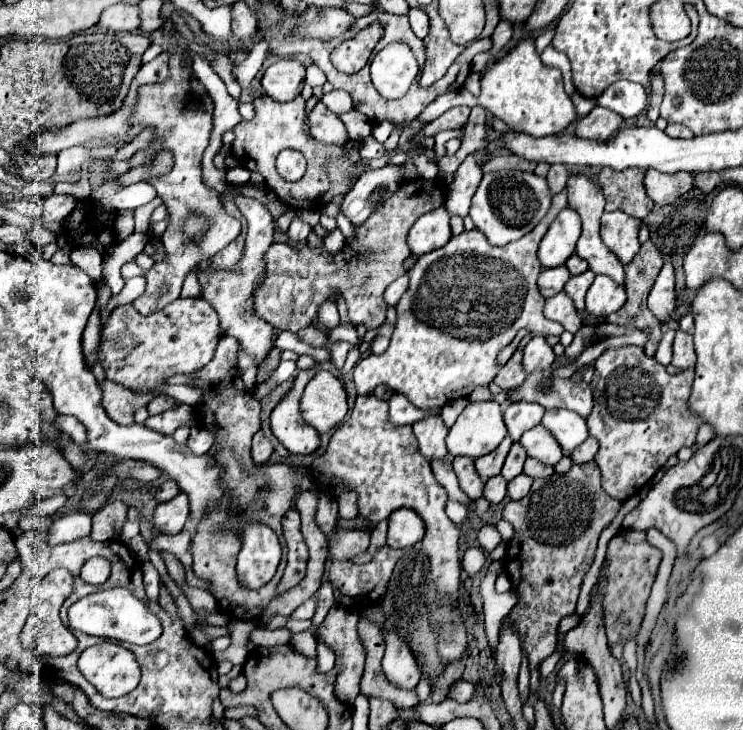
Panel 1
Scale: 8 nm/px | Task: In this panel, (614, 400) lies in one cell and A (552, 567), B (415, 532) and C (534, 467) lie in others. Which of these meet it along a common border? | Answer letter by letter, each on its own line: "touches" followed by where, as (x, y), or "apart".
A: touches (601, 483)
B: apart
C: apart

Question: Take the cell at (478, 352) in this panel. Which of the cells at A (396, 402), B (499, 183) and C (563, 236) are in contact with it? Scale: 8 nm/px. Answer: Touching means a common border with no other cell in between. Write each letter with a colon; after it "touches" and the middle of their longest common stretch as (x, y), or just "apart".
A: touches (412, 402)
B: touches (518, 238)
C: touches (543, 237)

